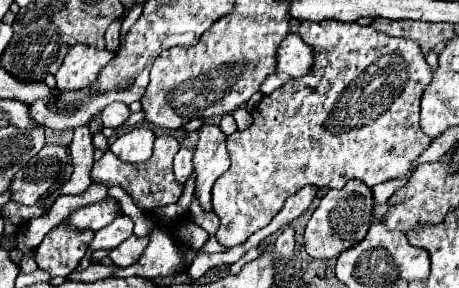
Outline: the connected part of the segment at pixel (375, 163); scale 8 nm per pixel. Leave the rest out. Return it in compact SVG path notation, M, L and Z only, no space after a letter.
M328 19L328 21L320 21L320 23L304 21L298 29L298 35L314 51L314 63L312 63L310 71L300 79L292 79L292 81L284 83L284 87L278 87L272 95L264 95L262 101L258 103L258 107L252 111L252 119L254 119L252 125L246 131L236 131L226 139L226 145L228 145L228 151L230 151L230 157L232 157L232 165L224 175L220 175L220 179L212 187L212 207L214 207L214 213L220 217L220 227L216 231L216 239L224 247L242 245L252 233L266 227L274 219L274 215L282 209L284 201L290 195L294 195L298 189L306 187L306 185L340 189L350 179L358 179L358 181L364 181L368 187L374 187L378 183L404 177L408 173L408 167L416 159L416 155L420 155L420 151L424 151L428 147L428 143L432 141L432 139L428 139L428 135L424 135L424 131L420 127L420 99L422 99L424 87L432 79L432 69L426 63L426 59L420 51L420 45L416 41L388 37L382 31L376 31L374 27L362 27L358 23L340 23L336 19Z

